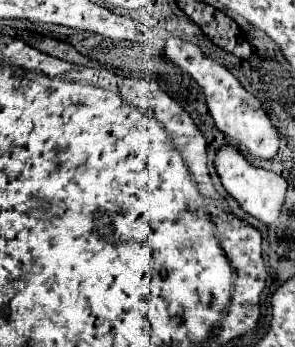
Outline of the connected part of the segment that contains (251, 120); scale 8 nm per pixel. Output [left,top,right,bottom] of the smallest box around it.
[165,38,279,160]

